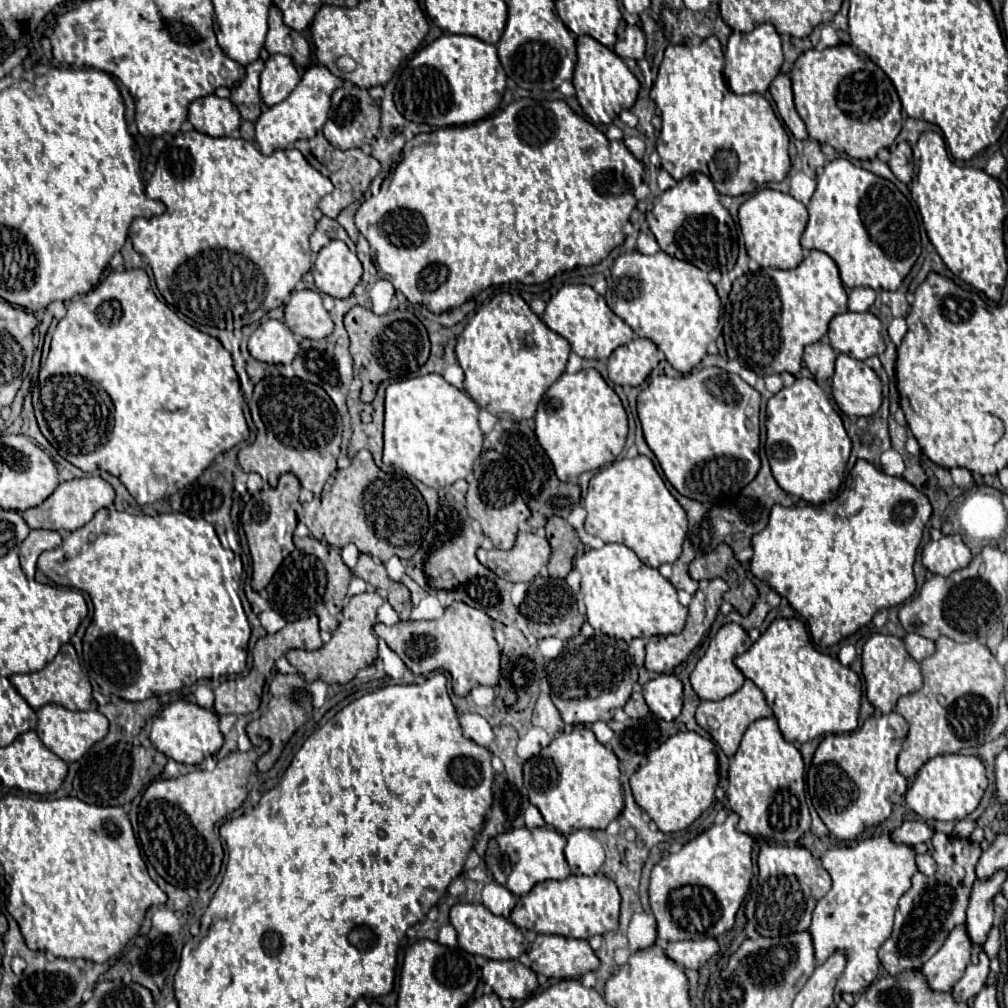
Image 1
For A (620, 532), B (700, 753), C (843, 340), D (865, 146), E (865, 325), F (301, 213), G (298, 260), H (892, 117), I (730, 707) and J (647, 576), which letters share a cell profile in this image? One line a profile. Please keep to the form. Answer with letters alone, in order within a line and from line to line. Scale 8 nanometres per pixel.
A
B
C E
D H
F G
I
J

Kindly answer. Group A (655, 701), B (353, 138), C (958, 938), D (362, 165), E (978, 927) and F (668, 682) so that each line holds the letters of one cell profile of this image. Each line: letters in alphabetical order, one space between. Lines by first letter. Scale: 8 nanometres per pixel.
A F
B
C
D
E

